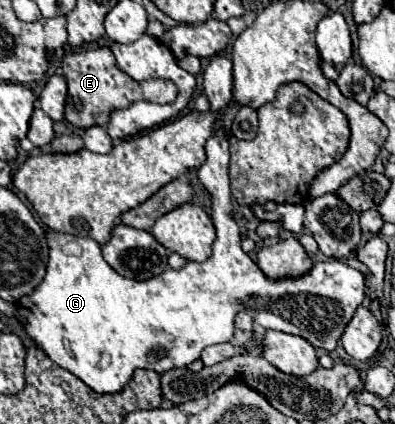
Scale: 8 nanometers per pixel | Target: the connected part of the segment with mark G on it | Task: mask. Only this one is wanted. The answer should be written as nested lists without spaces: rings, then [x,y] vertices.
[[[225,56],[211,58],[209,66],[203,72],[205,96],[211,104],[211,112],[217,116],[213,134],[205,144],[207,160],[199,168],[199,180],[211,194],[213,202],[213,226],[217,230],[217,240],[213,246],[213,256],[205,262],[187,262],[181,270],[167,268],[163,274],[149,280],[133,280],[117,274],[101,256],[101,246],[93,238],[77,238],[71,234],[59,234],[49,230],[49,262],[47,274],[43,282],[33,290],[33,294],[25,294],[25,298],[17,300],[17,316],[23,318],[21,326],[29,340],[37,344],[55,364],[69,370],[77,378],[81,378],[93,392],[97,394],[117,394],[125,390],[133,372],[139,368],[153,370],[157,374],[187,368],[191,362],[199,360],[201,352],[209,344],[231,342],[235,336],[233,318],[239,310],[247,310],[251,318],[263,326],[265,330],[279,330],[287,334],[303,336],[315,348],[325,348],[331,352],[343,334],[343,328],[351,320],[355,308],[365,298],[365,278],[359,270],[343,264],[343,260],[327,260],[323,264],[315,264],[311,272],[303,278],[285,278],[285,280],[269,280],[259,270],[259,266],[241,250],[241,236],[235,220],[231,218],[231,190],[229,190],[229,142],[223,126],[225,112],[233,100],[233,64]]]

